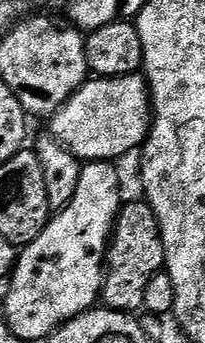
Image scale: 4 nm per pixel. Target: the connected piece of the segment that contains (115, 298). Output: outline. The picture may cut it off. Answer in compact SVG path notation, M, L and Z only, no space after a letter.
M128 200L119 210L105 262L101 301L106 308L117 309L120 313L134 314L135 309L143 309L145 287L149 287L149 279L153 279L164 268L163 240L159 234L157 215L146 200L138 200Z

